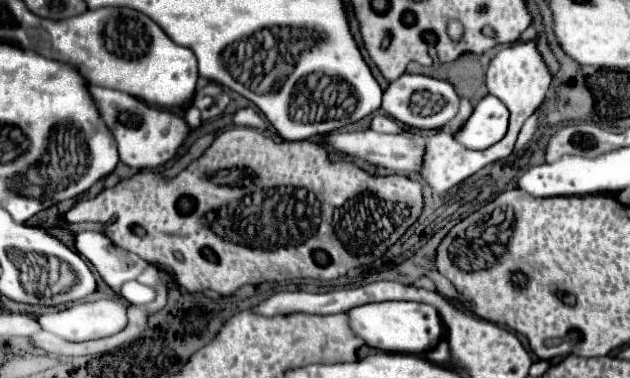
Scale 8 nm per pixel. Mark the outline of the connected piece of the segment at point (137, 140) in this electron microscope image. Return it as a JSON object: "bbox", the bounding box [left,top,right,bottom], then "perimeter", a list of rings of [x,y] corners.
{"bbox":[89,85,189,169],"perimeter":[[[89,85],[89,93],[95,99],[95,105],[113,133],[117,145],[119,145],[119,157],[123,163],[135,169],[155,169],[163,163],[167,163],[175,151],[181,147],[185,137],[189,135],[189,127],[183,121],[183,117],[173,115],[169,111],[159,111],[157,107],[145,105],[143,101],[105,87],[95,87]]]}

